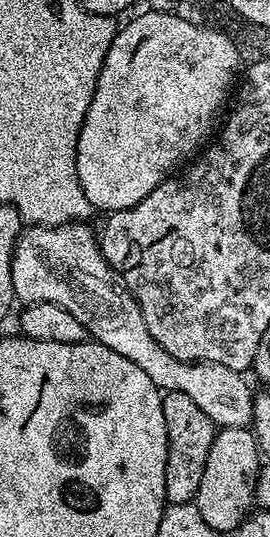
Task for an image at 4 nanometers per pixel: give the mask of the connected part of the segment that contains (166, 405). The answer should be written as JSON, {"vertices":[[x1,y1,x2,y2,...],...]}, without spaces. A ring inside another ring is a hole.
{"vertices":[[163,393,163,410,165,411,165,431,167,432,167,458,165,459,165,495,170,504,194,502,201,486,201,479,206,467,217,427,189,399,189,395,180,393]]}

